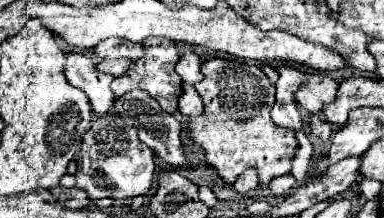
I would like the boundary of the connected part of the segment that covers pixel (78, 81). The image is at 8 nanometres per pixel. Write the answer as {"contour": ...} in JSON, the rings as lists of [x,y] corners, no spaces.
{"contour":[[[70,52],[66,54],[66,78],[72,86],[86,92],[90,98],[92,110],[100,116],[112,112],[114,94],[110,90],[110,82],[114,80],[108,74],[96,72],[92,56],[88,52]]]}

